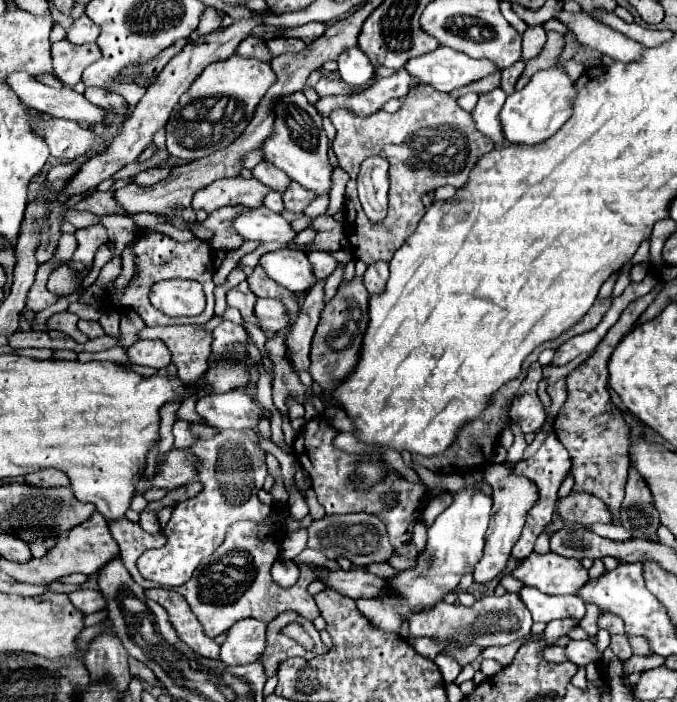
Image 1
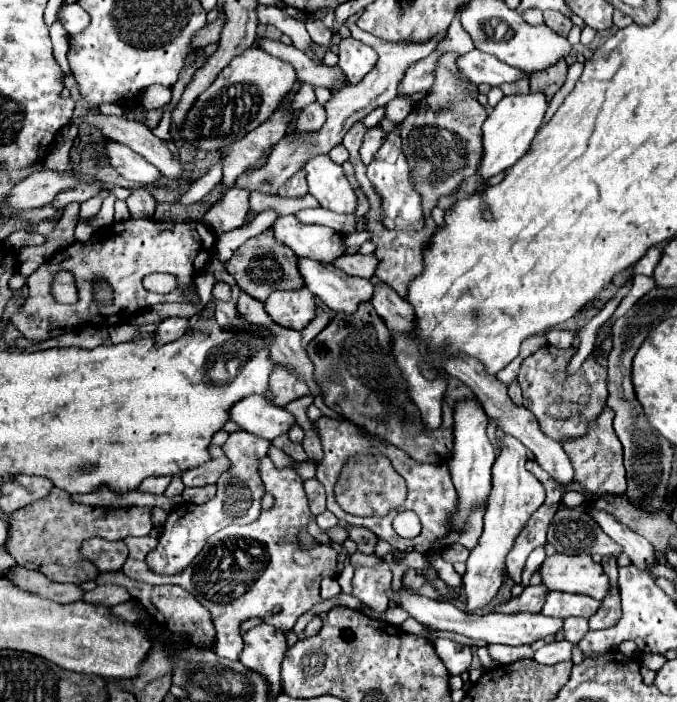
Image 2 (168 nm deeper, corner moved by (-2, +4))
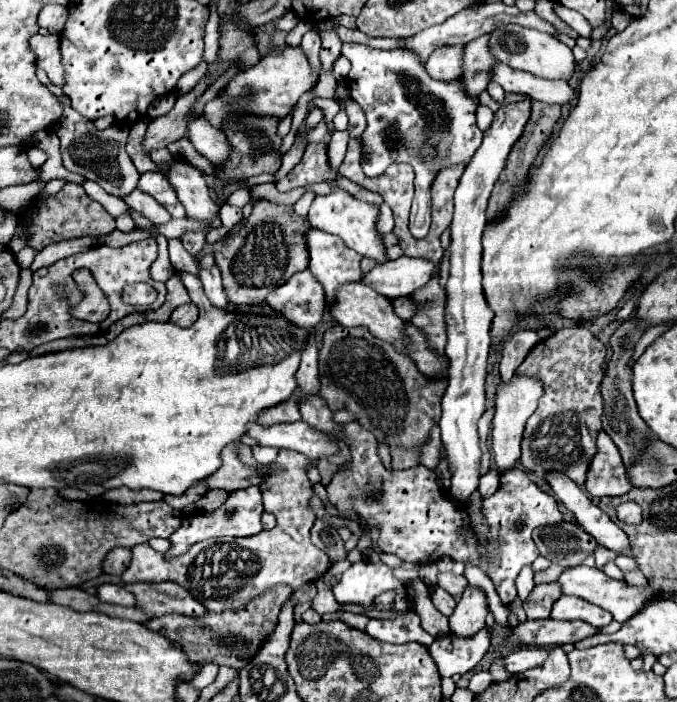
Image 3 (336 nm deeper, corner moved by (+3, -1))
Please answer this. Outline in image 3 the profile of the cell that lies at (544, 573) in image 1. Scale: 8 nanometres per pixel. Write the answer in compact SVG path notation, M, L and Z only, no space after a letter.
M573 566L573 568L567 568L561 576L559 576L559 586L563 590L563 594L575 594L607 612L613 614L613 618L617 622L625 622L629 620L635 612L639 612L643 608L643 604L647 600L653 600L653 598L659 598L659 594L653 590L653 588L637 588L637 586L629 586L627 582L619 582L619 580L613 580L609 578L607 574L603 574L599 568L589 568L589 566Z

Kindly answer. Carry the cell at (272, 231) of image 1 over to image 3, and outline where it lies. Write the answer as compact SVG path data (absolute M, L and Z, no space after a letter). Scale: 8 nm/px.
M309 228L305 232L305 244L309 252L309 272L323 284L329 298L333 298L333 292L341 284L361 278L361 256L349 246L343 246L341 238Z

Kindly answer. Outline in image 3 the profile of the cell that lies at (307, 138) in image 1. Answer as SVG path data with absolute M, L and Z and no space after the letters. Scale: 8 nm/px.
M335 188L331 194L325 194L325 196L317 194L315 196L315 200L313 200L311 208L309 208L307 220L309 220L311 226L339 236L349 248L353 248L361 256L371 256L377 262L385 262L385 256L383 256L385 248L381 244L379 234L375 232L375 218L377 218L377 214L379 214L377 206L365 204L365 202L353 198L349 192L345 192L341 188Z

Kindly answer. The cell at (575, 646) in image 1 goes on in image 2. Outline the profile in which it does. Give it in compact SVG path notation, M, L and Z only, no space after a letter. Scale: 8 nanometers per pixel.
M554 641L554 643L548 643L548 645L540 647L538 651L534 651L532 659L542 665L554 665L554 663L570 659L570 651L572 651L570 641Z

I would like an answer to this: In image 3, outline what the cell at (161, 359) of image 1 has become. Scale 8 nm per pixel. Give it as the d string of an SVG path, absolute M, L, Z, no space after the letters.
M185 304L185 306L179 306L179 308L171 314L171 320L169 320L169 322L177 324L177 326L181 326L181 328L187 328L187 326L191 326L191 324L197 320L197 314L199 314L199 310L197 310L195 304Z

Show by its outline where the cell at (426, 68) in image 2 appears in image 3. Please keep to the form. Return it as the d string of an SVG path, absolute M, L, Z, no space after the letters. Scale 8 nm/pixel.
M443 46L431 54L425 62L427 74L431 78L439 78L441 82L451 82L461 74L461 54L463 46Z

